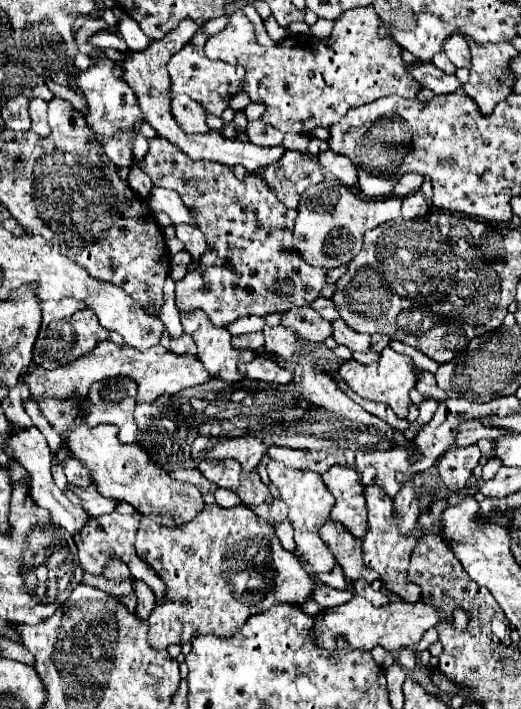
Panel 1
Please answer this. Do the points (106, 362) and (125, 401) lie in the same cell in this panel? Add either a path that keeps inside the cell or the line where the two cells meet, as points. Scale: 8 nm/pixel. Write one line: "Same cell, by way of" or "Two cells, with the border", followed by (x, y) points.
Two cells, with the border (85, 399), (90, 387), (94, 383), (107, 378), (122, 376), (136, 380), (137, 404)

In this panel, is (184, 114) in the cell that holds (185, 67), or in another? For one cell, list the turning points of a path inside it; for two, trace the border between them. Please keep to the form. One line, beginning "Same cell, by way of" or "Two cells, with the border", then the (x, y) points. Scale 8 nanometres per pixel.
Two cells, with the border (170, 100), (179, 96), (179, 94), (189, 95), (193, 100), (199, 101), (204, 106), (204, 109), (207, 111), (207, 113)

